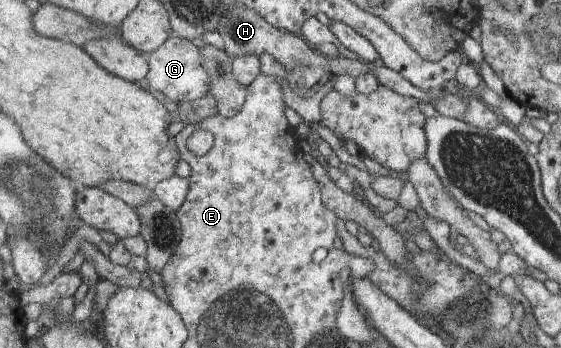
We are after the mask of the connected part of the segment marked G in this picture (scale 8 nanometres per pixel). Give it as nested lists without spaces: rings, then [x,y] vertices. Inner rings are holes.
[[[173,34],[159,49],[148,54],[150,71],[147,76],[147,84],[149,87],[162,92],[168,99],[177,104],[193,102],[209,94],[211,81],[214,78],[205,68],[200,50],[201,48],[195,46],[193,42],[187,42],[187,39]]]

